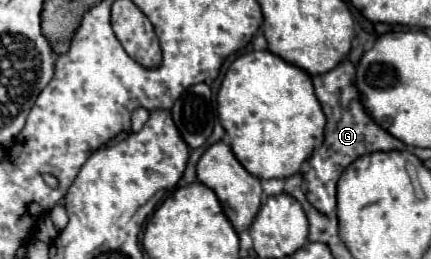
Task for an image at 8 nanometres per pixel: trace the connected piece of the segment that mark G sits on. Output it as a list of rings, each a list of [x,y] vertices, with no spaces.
[[[346,59],[342,61],[336,69],[324,73],[324,75],[314,75],[314,87],[316,87],[316,97],[322,103],[322,109],[326,113],[326,139],[322,147],[318,147],[310,161],[308,161],[308,179],[306,173],[302,175],[302,191],[306,199],[324,215],[332,215],[336,209],[336,183],[342,175],[342,171],[358,157],[374,151],[392,151],[392,149],[404,149],[404,143],[396,137],[392,137],[388,131],[378,127],[372,117],[368,117],[360,93],[354,83],[356,69],[354,65]]]

